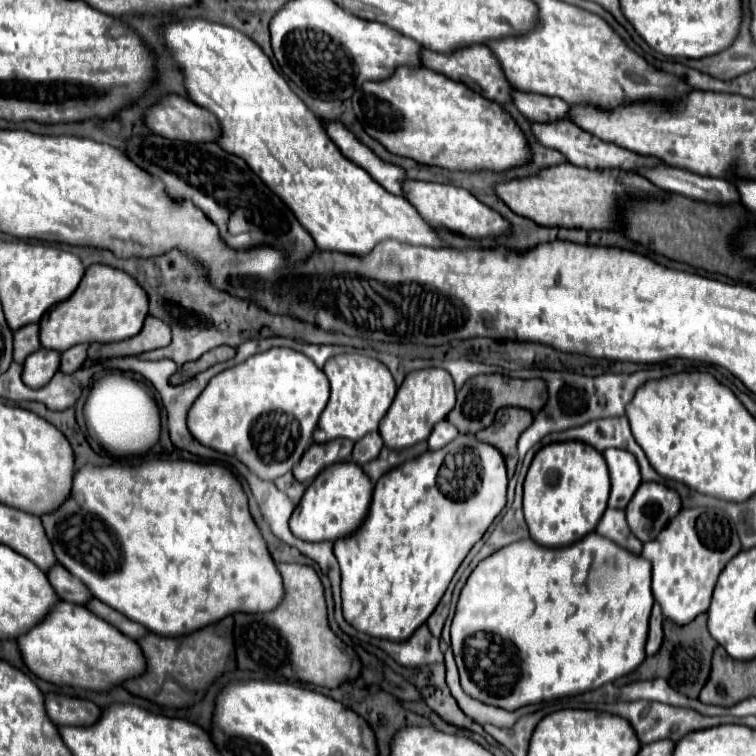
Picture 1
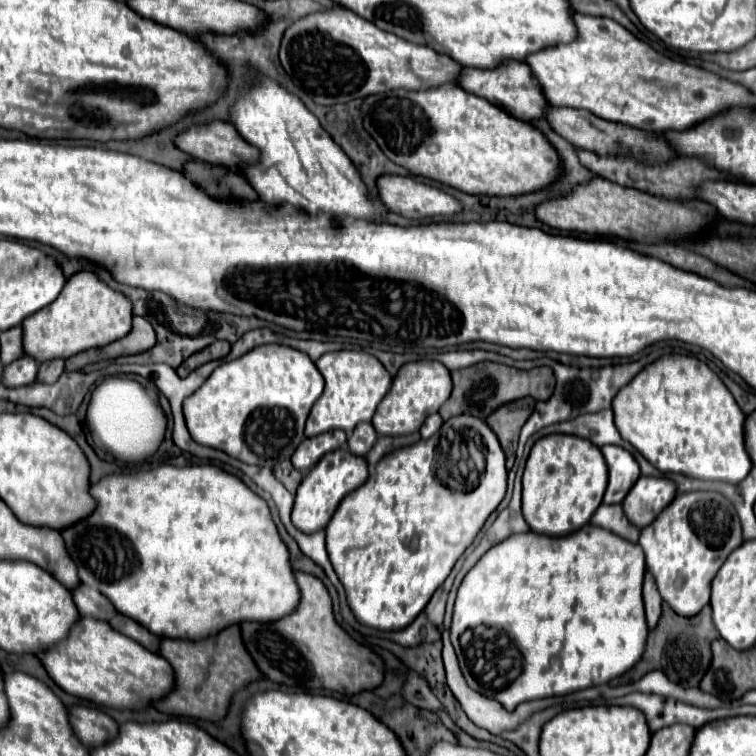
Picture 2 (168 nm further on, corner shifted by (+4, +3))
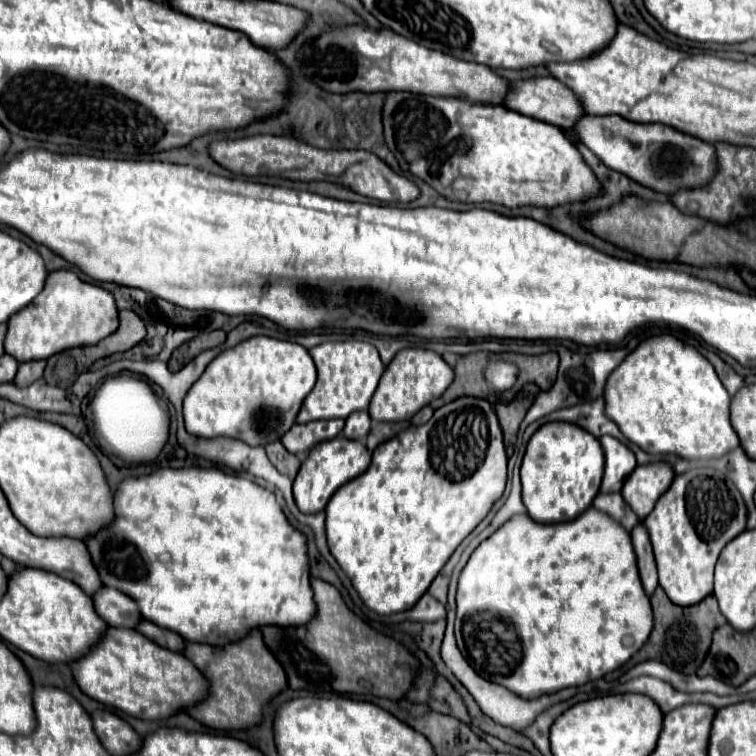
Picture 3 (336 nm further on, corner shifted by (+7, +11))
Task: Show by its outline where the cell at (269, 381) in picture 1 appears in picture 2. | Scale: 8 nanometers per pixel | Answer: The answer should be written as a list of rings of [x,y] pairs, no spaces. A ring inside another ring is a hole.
[[[260,345],[234,361],[218,365],[208,381],[204,381],[202,389],[184,401],[182,413],[188,431],[198,445],[220,449],[248,465],[268,465],[272,469],[280,461],[290,459],[296,447],[304,441],[306,417],[322,391],[324,377],[306,353],[286,345]]]

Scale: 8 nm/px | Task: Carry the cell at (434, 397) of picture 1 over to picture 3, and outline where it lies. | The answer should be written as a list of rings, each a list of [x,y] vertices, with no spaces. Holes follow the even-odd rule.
[[[403,349],[387,365],[379,387],[371,399],[369,415],[377,421],[407,421],[429,401],[437,399],[453,381],[453,369],[435,351]]]

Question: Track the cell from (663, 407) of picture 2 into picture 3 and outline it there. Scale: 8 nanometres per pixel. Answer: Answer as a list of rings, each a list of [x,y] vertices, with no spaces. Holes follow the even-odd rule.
[[[657,335],[657,337],[651,337],[651,339],[645,339],[631,355],[625,357],[625,361],[611,373],[611,377],[607,379],[607,385],[605,385],[605,413],[607,417],[611,417],[619,429],[623,429],[623,435],[627,439],[631,439],[633,443],[637,443],[645,453],[651,453],[651,455],[677,455],[677,457],[683,457],[683,459],[719,459],[723,455],[727,455],[731,449],[737,449],[739,447],[739,437],[737,433],[733,431],[731,427],[731,421],[729,421],[729,405],[731,405],[731,397],[727,393],[727,389],[721,385],[713,365],[689,343],[683,343],[681,339],[673,337],[673,335]]]

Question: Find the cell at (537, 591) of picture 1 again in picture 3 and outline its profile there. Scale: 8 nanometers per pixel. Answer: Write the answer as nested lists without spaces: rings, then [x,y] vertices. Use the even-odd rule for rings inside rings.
[[[589,507],[583,515],[579,515],[573,521],[557,523],[557,525],[543,525],[533,521],[529,515],[511,517],[503,527],[499,527],[489,539],[485,539],[469,557],[467,565],[461,571],[459,585],[457,585],[457,619],[455,619],[455,637],[457,647],[463,653],[463,657],[469,661],[469,665],[487,681],[503,685],[511,689],[511,693],[517,693],[519,697],[535,699],[543,693],[553,693],[565,687],[573,685],[585,685],[587,681],[601,679],[603,675],[619,669],[625,665],[635,651],[647,641],[653,627],[653,615],[649,599],[643,591],[639,573],[637,573],[637,559],[631,545],[631,535],[615,523],[605,513],[599,513],[595,507]]]

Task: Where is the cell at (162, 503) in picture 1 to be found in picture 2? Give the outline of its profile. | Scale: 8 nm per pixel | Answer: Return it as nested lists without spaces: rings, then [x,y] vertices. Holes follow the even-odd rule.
[[[162,465],[150,471],[140,471],[134,475],[108,475],[100,483],[90,487],[92,497],[98,501],[96,511],[62,531],[62,537],[66,541],[66,549],[74,563],[78,565],[78,575],[84,585],[90,585],[104,593],[114,607],[122,613],[138,621],[140,625],[146,625],[154,635],[158,637],[170,637],[170,639],[186,639],[186,641],[202,641],[210,635],[220,633],[222,629],[230,627],[232,623],[242,623],[242,621],[260,621],[260,623],[270,623],[284,619],[288,613],[294,613],[298,603],[300,603],[300,589],[294,579],[294,571],[290,565],[290,553],[286,543],[280,539],[278,529],[272,521],[272,513],[268,509],[268,503],[256,495],[250,487],[246,487],[238,477],[214,467],[214,465],[190,465],[190,467],[172,467],[172,465]]]

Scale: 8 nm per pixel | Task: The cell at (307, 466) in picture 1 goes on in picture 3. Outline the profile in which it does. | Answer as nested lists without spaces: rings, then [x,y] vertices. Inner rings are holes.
[[[341,419],[311,421],[307,425],[293,425],[293,429],[289,429],[289,433],[281,441],[289,453],[303,453],[313,449],[321,441],[337,437],[341,429],[343,429]]]

